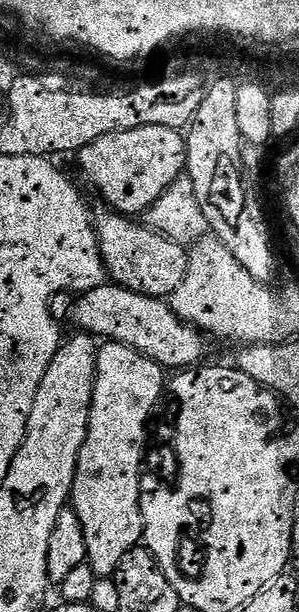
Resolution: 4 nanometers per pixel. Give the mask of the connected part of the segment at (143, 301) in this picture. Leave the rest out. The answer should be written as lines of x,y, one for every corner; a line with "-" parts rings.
107,283
89,289
75,301
78,301
74,305
75,330
89,333
95,339
118,341
132,347
166,371
189,369
203,360
201,357
206,353
207,338
202,330
181,321
161,297
140,295
123,285

